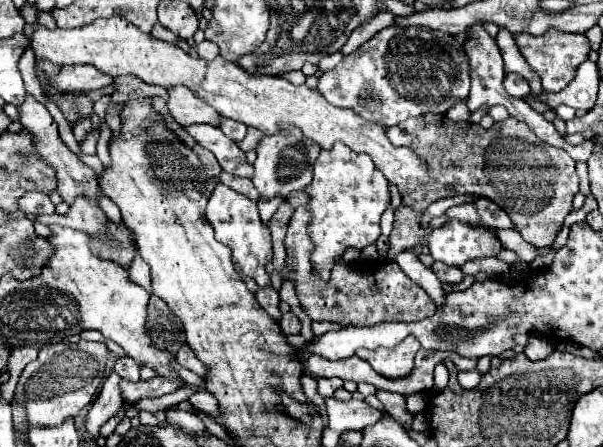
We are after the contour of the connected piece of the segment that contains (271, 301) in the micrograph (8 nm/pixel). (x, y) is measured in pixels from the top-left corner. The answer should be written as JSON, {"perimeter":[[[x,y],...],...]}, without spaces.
{"perimeter":[[[267,285],[267,287],[259,287],[255,291],[255,299],[261,303],[261,307],[275,319],[279,319],[279,295],[277,295],[277,289],[273,285]]]}

